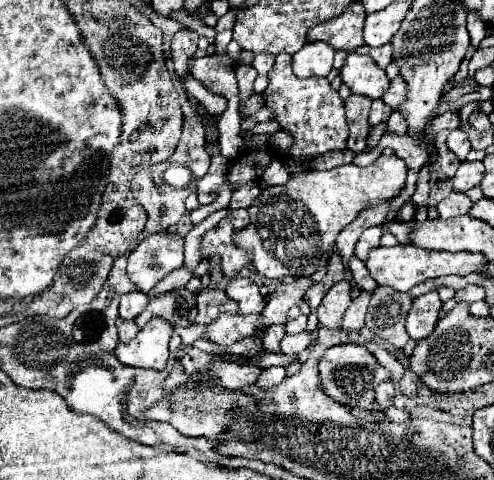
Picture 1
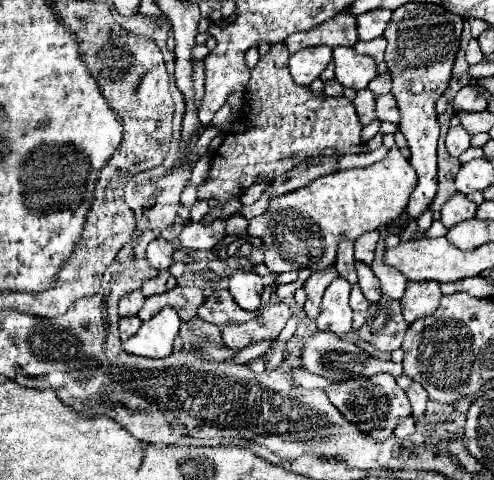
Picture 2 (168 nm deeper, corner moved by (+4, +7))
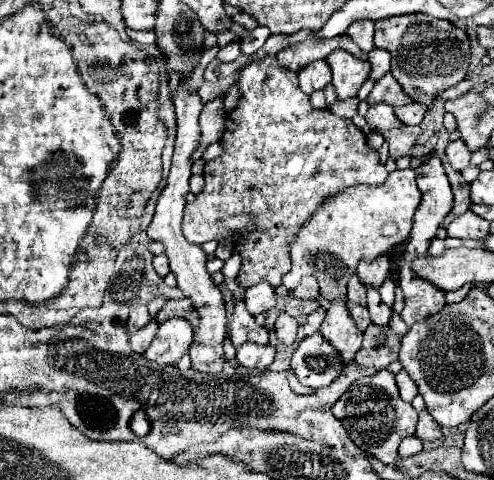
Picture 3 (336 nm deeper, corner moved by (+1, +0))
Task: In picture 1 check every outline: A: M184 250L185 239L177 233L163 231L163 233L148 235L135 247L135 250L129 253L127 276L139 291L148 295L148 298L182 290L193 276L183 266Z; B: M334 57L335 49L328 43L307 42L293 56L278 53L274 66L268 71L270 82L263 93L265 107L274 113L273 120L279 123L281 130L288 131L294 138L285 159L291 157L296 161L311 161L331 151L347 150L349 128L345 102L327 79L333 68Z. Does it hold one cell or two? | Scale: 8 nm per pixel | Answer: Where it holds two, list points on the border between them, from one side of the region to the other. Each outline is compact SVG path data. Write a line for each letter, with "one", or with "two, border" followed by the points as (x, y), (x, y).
A: two, border (183, 266), (171, 270), (146, 293)
B: two, border (293, 56), (290, 65), (292, 71), (298, 77), (326, 77)

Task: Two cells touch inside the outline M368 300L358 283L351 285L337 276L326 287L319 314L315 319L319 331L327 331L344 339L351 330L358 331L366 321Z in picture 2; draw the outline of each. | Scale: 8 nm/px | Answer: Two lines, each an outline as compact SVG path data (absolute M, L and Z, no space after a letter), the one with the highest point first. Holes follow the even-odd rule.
M337 276L326 287L321 300L319 314L315 319L319 331L327 331L344 339L353 330L351 310L352 285Z
M358 283L352 285L350 303L353 313L353 330L358 331L359 328L361 328L362 323L366 321L367 310L369 307L368 300L362 295L362 290Z

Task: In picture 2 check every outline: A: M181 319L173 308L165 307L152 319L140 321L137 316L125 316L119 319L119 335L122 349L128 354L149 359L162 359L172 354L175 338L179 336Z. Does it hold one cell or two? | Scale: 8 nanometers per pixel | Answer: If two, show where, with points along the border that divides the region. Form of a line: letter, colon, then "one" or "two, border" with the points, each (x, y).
A: two, border (143, 321), (130, 337), (121, 341)

